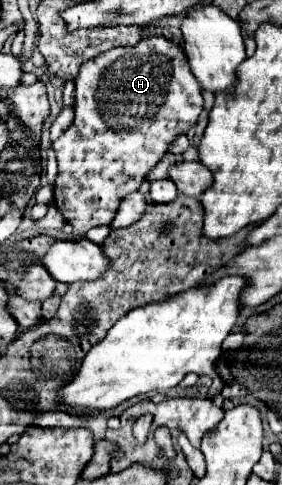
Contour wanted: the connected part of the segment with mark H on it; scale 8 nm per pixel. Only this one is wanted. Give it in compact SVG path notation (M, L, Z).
M146 37L140 45L114 47L86 63L82 63L74 93L74 121L52 143L58 157L58 175L54 183L54 205L74 227L74 235L82 237L88 229L110 225L122 199L140 189L146 173L164 157L168 145L186 133L202 111L202 95L196 77L190 73L182 47L164 37Z

